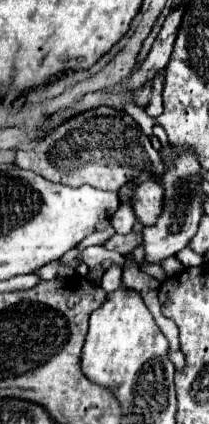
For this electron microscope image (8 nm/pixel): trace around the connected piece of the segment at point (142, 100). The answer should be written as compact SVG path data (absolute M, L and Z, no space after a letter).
M153 80L145 82L143 88L139 88L139 90L135 92L133 102L135 102L137 106L141 106L141 108L147 108L147 106L149 106L149 100L151 100L151 88L153 88Z

